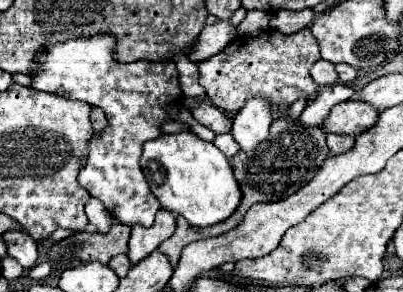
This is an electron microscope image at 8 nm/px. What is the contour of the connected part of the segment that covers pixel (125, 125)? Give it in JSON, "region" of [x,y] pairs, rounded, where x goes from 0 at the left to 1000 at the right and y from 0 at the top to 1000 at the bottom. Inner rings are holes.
{"region":[[[270,116],[231,130],[191,130],[161,151],[117,164],[92,199],[92,247],[82,260],[82,301],[127,315],[171,342],[206,342],[221,363],[246,363],[270,411],[261,459],[231,466],[221,493],[216,568],[196,596],[196,630],[295,747],[300,767],[370,774],[400,712],[390,671],[370,651],[370,630],[350,589],[345,534],[355,493],[400,459],[395,432],[419,411],[409,363],[449,342],[449,301],[434,247],[434,219],[375,219],[345,205],[335,219],[295,219],[280,199],[285,137]]]}

